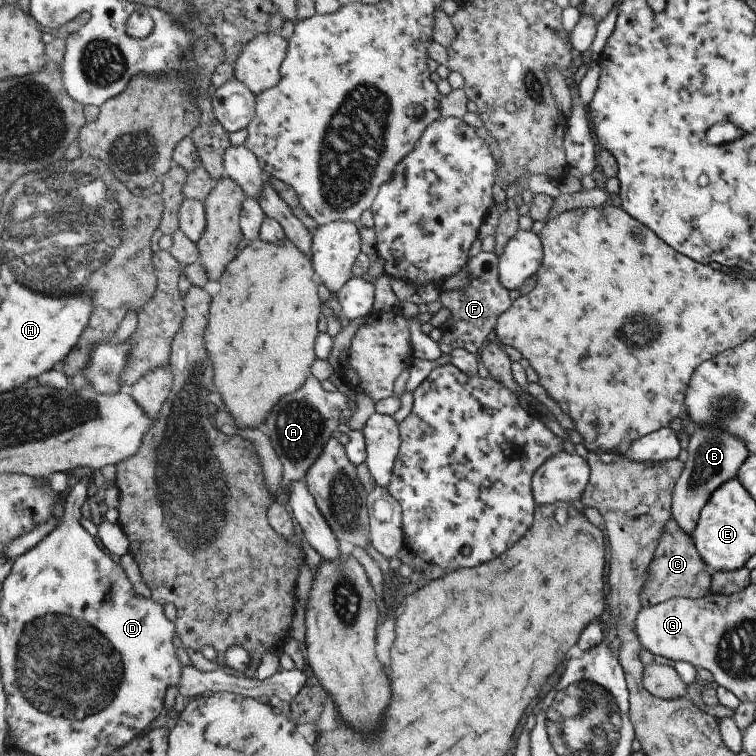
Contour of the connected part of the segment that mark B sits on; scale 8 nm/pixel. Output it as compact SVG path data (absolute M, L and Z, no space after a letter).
M696 426L696 430L688 440L687 459L672 490L670 518L677 523L681 532L691 539L700 510L705 506L709 495L726 480L736 478L736 472L749 452L743 441L727 433L724 428L715 430L715 427Z

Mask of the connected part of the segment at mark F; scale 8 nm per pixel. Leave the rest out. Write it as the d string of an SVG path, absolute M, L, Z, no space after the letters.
M495 252L476 253L471 257L466 271L470 275L470 285L464 289L442 291L440 302L450 310L450 316L443 325L440 347L444 354L465 349L479 355L485 344L493 338L499 317L513 304L515 293L506 289L500 281L500 257Z

